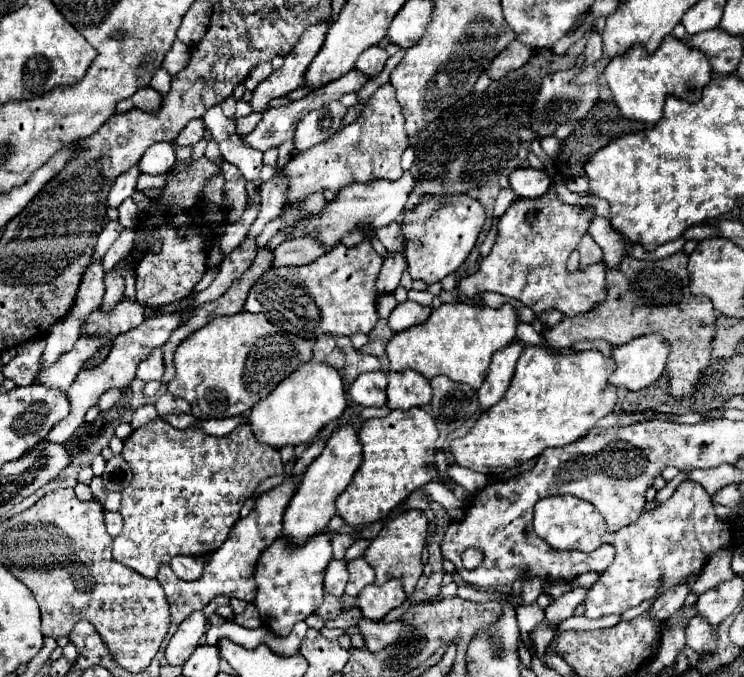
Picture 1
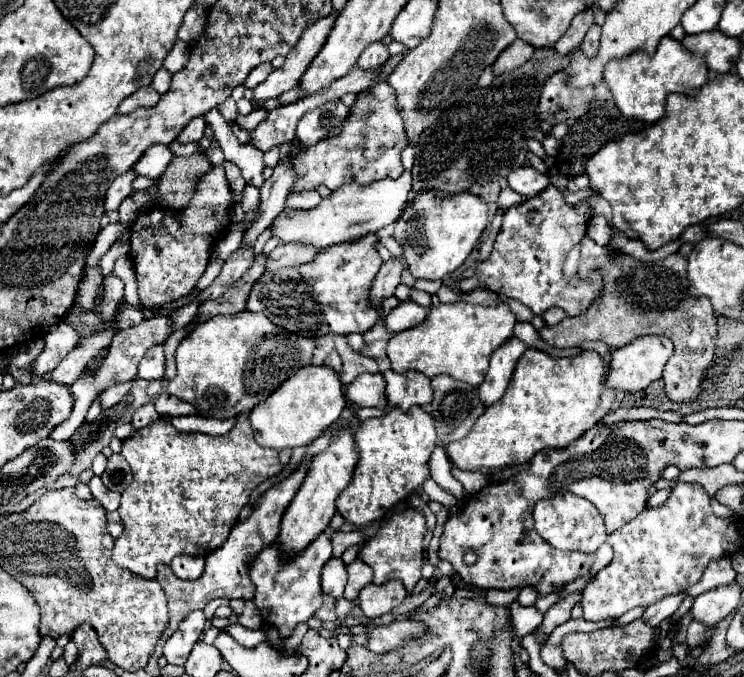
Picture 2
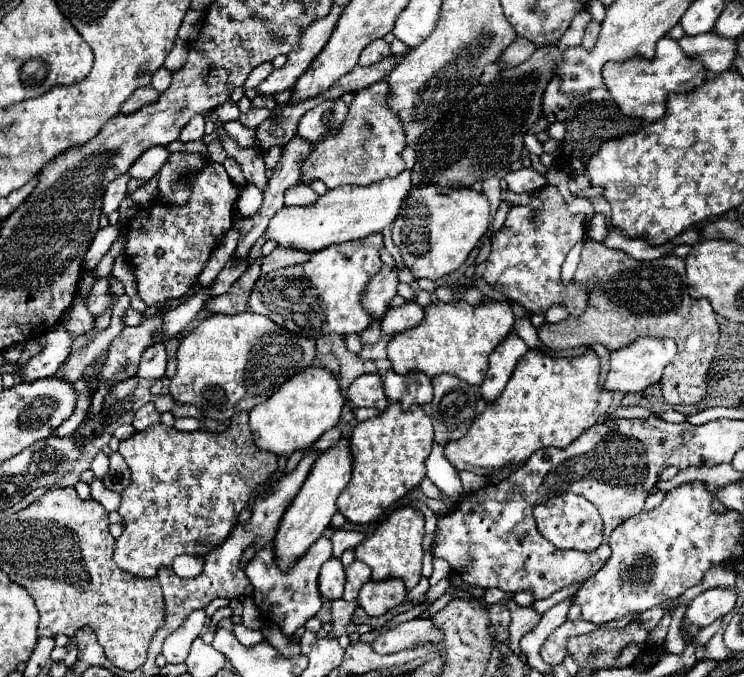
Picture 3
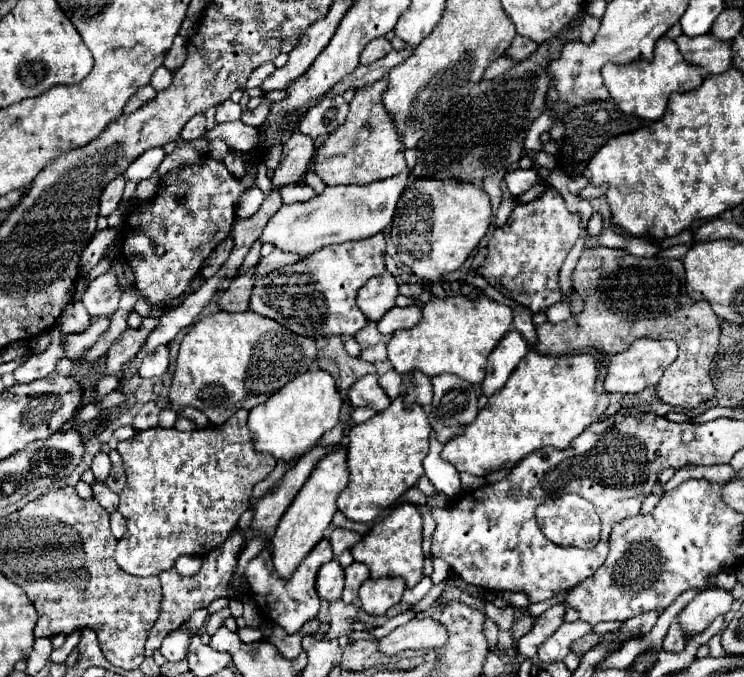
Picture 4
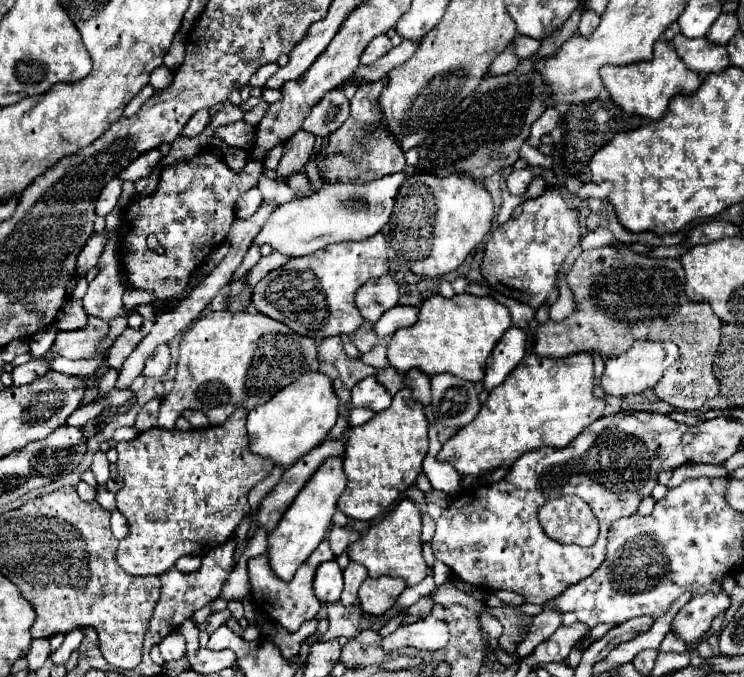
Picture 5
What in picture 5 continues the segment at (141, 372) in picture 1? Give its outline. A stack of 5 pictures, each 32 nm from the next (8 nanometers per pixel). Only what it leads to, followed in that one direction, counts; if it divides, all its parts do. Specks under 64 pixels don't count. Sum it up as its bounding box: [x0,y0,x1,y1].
[144,344,170,376]

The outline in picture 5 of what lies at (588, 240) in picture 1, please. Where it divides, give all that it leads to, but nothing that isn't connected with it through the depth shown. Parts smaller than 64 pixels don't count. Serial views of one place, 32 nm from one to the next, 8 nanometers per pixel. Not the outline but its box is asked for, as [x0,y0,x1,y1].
[534,248,722,410]

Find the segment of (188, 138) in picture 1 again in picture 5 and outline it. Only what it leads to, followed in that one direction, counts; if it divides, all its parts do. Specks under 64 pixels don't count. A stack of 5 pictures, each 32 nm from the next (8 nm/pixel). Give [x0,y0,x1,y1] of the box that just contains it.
[182,110,210,138]

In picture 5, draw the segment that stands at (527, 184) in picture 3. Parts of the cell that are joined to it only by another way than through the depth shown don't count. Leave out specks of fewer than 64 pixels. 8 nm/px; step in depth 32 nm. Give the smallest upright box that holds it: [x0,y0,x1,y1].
[506,170,532,196]

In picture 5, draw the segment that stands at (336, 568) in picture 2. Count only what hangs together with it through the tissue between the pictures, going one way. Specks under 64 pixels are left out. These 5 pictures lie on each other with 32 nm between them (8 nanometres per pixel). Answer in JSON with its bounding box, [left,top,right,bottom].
[312,560,342,604]

